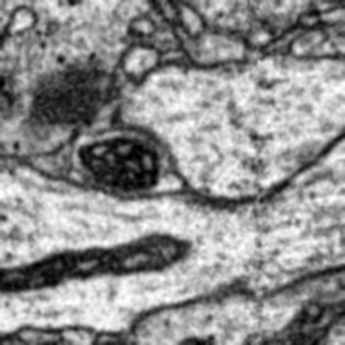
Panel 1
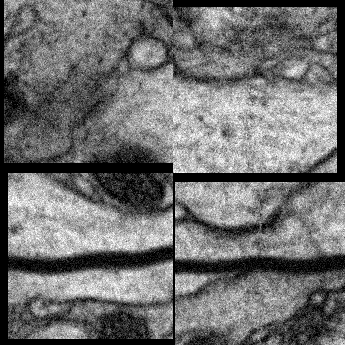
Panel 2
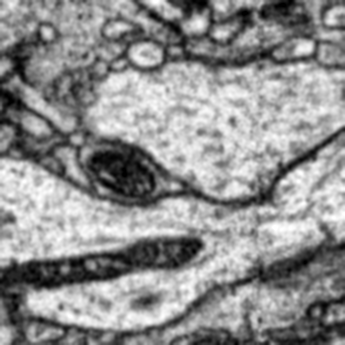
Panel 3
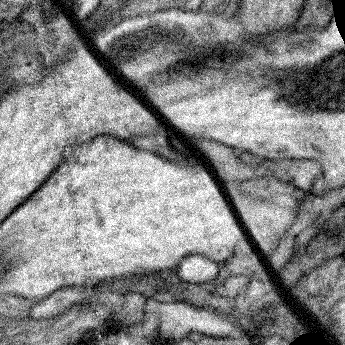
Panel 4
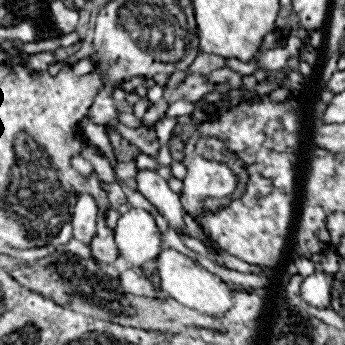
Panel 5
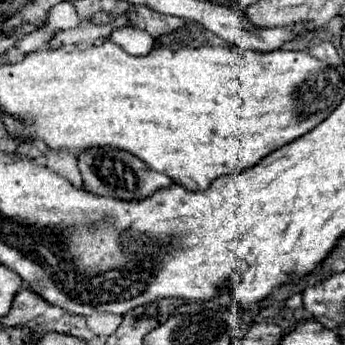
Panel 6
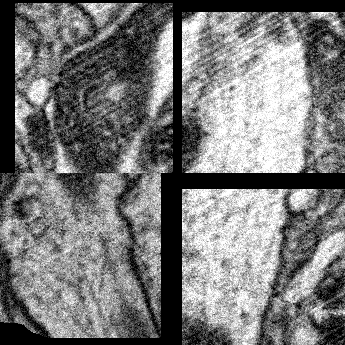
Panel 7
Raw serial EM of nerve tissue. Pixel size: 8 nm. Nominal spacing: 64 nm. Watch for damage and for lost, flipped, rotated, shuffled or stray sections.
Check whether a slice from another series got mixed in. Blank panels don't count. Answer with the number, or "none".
5

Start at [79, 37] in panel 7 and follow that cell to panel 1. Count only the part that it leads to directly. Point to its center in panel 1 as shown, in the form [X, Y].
[33, 337]

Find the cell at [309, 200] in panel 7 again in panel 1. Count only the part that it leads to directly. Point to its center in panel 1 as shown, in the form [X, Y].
[137, 62]

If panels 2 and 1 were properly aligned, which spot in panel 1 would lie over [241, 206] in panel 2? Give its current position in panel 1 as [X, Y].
[239, 180]

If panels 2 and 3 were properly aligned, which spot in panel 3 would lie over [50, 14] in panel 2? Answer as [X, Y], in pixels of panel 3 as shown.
[46, 15]

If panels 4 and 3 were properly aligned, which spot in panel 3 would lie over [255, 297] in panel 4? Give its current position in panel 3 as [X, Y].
[100, 14]

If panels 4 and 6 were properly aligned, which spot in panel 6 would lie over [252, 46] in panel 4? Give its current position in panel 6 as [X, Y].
[6, 259]

